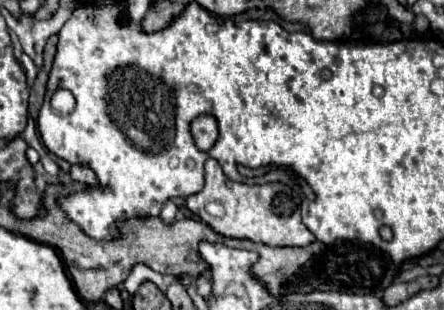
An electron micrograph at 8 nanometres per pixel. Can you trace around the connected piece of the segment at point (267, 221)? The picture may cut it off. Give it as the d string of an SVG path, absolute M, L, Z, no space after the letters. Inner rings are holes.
M206 160L206 184L198 194L186 198L186 206L190 212L198 214L208 226L212 226L218 234L228 238L248 238L252 242L264 242L270 246L306 246L314 240L314 234L302 224L300 218L300 196L294 188L282 182L248 186L240 182L230 182L222 172L218 160ZM208 202L220 202L224 206L224 216L214 218L206 212Z

